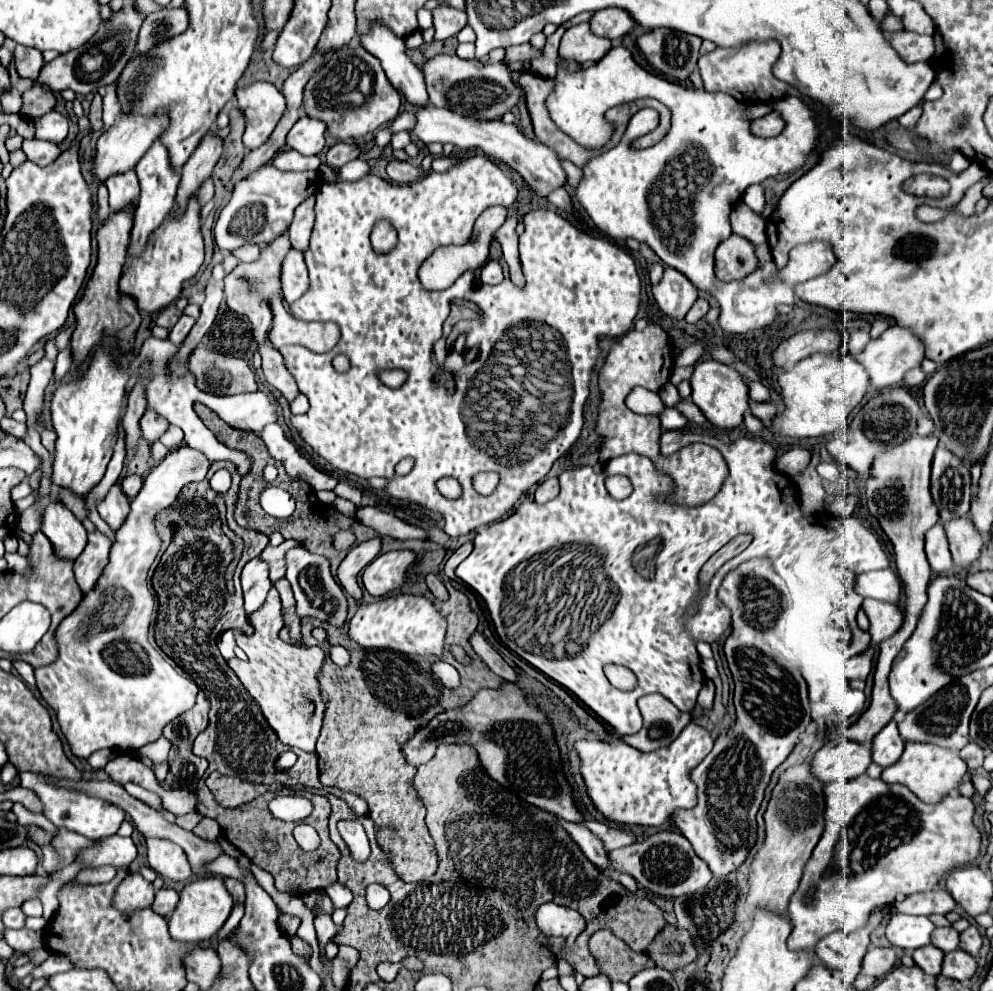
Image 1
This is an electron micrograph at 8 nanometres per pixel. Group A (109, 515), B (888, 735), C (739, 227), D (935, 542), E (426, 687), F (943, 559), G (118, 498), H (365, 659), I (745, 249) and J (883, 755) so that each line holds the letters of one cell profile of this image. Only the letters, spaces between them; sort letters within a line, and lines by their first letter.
A G
B J
C
D F
E H
I

